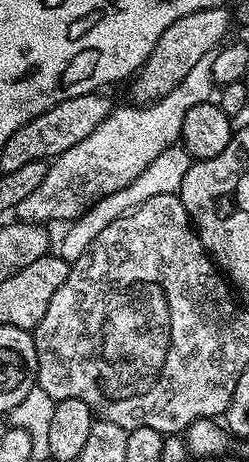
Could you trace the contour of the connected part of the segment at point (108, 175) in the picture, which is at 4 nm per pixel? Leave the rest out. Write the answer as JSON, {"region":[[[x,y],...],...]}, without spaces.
{"region":[[[205,55],[196,61],[192,73],[188,73],[188,77],[184,77],[184,81],[180,81],[180,85],[164,98],[145,105],[115,106],[110,115],[104,117],[104,121],[100,121],[84,141],[80,141],[80,145],[72,145],[72,149],[47,166],[44,181],[40,181],[40,186],[29,197],[20,201],[16,209],[17,218],[31,225],[51,225],[57,219],[78,219],[102,198],[124,189],[148,165],[152,165],[156,157],[175,146],[181,140],[188,109],[192,109],[192,105],[211,102],[215,91],[212,58]]]}

